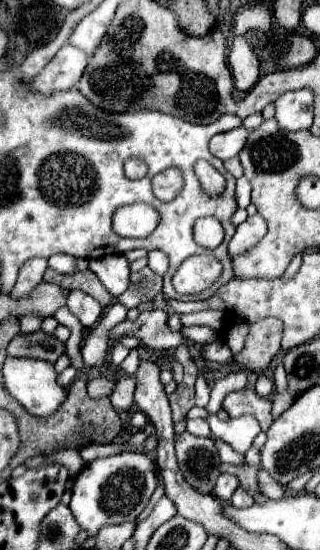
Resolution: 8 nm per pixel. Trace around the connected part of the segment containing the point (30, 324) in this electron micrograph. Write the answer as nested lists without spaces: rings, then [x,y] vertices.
[[[23,315],[21,317],[21,333],[33,333],[41,329],[41,321],[43,317],[39,315]]]

